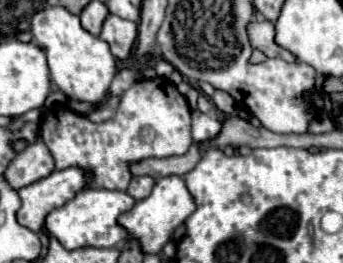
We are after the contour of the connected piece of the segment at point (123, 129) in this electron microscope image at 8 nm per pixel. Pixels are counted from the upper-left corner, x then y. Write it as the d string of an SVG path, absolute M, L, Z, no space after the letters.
M153 79L153 81L137 81L133 87L129 87L119 97L119 107L113 119L99 123L93 123L87 115L75 113L65 105L49 107L43 111L41 123L39 123L39 137L51 151L55 159L55 169L67 169L67 167L79 167L85 171L87 187L93 189L119 189L125 191L131 179L131 165L135 161L143 161L149 157L175 157L187 153L187 149L193 145L191 139L191 109L187 105L187 97L177 91L175 85Z

